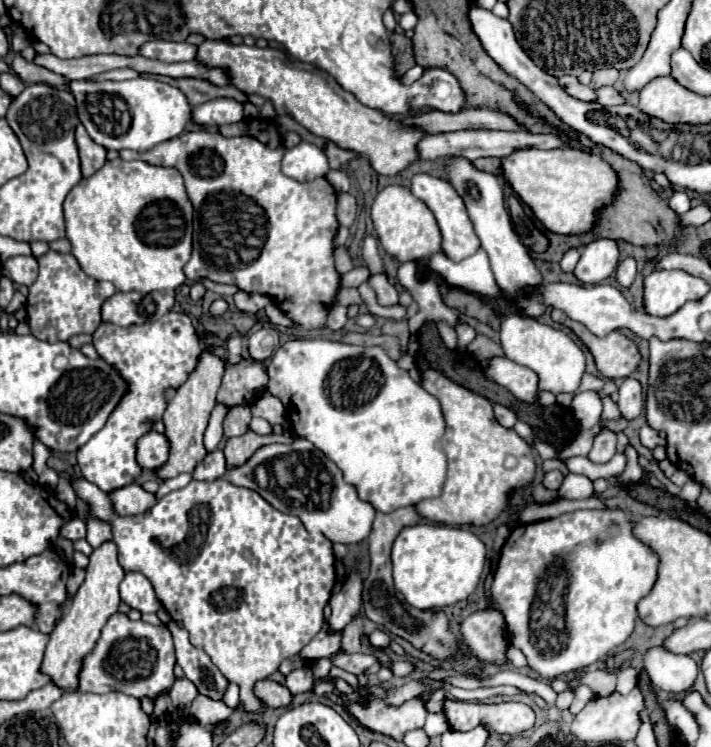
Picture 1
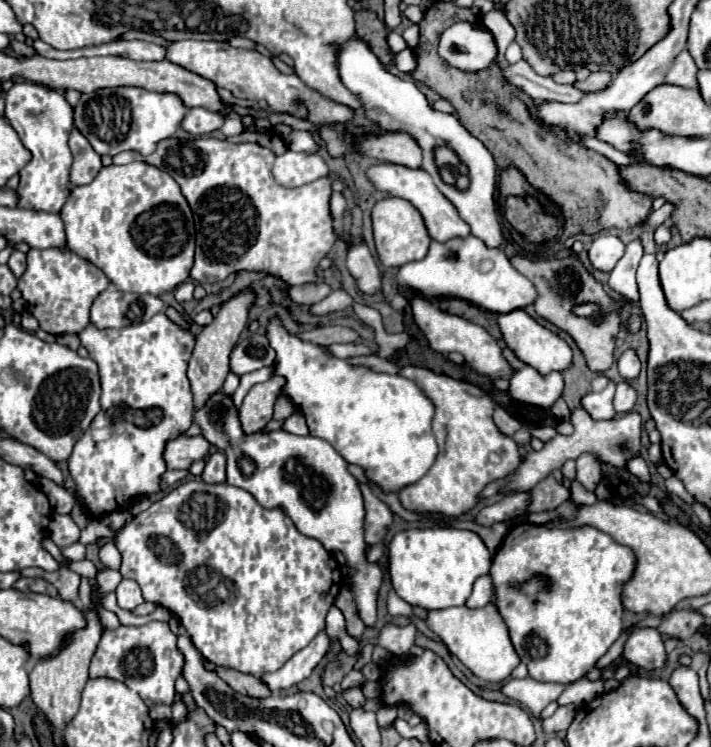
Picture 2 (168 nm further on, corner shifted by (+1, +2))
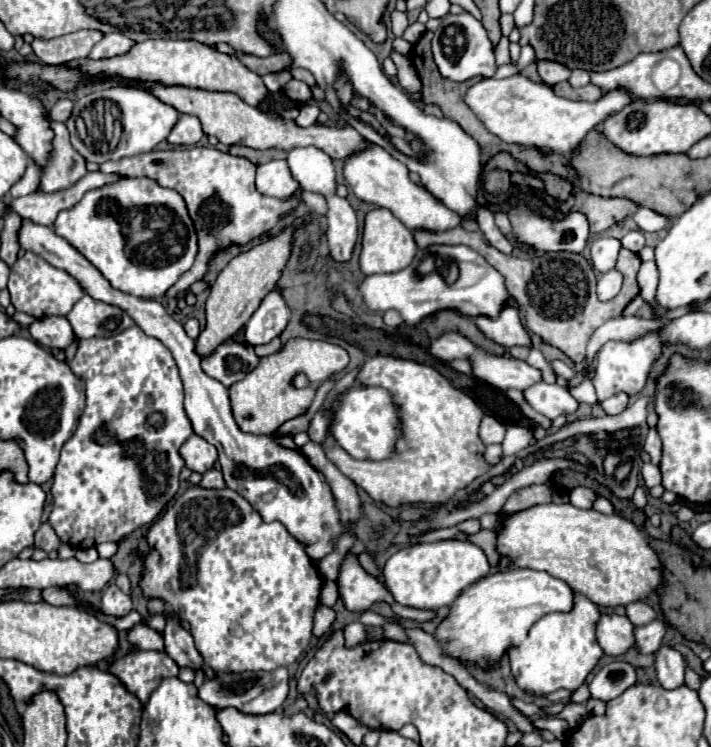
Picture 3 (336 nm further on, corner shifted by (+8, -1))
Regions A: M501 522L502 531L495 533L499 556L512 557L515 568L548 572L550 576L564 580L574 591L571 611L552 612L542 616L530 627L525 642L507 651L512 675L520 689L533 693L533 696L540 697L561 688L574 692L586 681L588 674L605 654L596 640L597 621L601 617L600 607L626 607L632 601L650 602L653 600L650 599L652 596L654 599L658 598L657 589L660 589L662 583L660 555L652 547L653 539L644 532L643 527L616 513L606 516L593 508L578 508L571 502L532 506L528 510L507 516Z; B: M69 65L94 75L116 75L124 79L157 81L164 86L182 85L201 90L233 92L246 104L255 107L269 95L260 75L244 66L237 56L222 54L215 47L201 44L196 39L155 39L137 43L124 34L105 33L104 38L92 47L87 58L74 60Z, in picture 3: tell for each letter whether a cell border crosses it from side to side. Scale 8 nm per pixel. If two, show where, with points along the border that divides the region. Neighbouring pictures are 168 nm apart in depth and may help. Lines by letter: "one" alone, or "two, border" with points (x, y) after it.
A: two, border (574, 591), (577, 590), (586, 595), (599, 607)
B: two, border (137, 43), (123, 55), (103, 59), (89, 59), (87, 56)

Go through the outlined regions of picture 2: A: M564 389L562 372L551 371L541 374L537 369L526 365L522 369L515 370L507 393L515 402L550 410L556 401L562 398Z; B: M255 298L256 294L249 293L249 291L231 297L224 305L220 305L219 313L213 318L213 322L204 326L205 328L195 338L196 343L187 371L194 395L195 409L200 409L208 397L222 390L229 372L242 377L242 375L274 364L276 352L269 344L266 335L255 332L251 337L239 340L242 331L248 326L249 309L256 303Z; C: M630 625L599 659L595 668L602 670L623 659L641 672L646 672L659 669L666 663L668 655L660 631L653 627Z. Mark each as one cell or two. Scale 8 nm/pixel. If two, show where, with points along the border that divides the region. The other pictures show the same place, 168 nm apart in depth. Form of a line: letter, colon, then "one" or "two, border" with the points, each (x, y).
A: one
B: two, border (238, 339), (228, 357), (230, 371)
C: two, border (624, 631), (626, 639), (622, 645), (621, 658)

